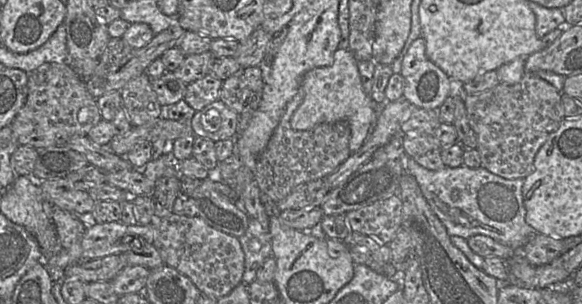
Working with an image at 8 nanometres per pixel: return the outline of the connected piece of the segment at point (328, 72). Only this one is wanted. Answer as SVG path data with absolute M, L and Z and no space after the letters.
M337 49L331 66L314 68L303 76L301 89L304 99L293 113L290 124L293 130L308 130L321 123L346 121L351 129L349 150L358 151L372 132L382 105L374 104L362 87L357 61L347 49Z

